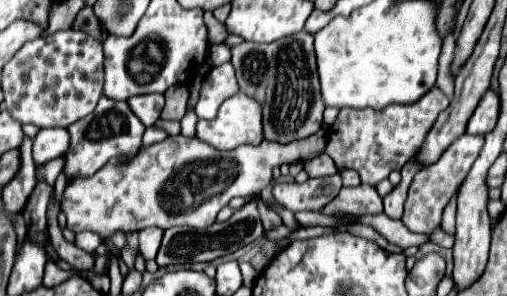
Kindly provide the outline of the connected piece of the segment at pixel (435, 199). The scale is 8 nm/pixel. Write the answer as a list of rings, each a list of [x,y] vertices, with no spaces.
[[[464,133],[464,135],[460,135],[460,139],[456,139],[442,153],[442,157],[436,163],[424,167],[422,171],[418,171],[414,175],[414,181],[410,185],[408,199],[406,199],[406,205],[404,205],[404,215],[402,215],[402,223],[410,231],[414,231],[414,233],[432,233],[436,227],[440,227],[444,207],[450,203],[450,199],[456,195],[458,187],[466,179],[466,175],[468,175],[470,167],[474,165],[482,145],[484,145],[484,137],[482,135]]]

